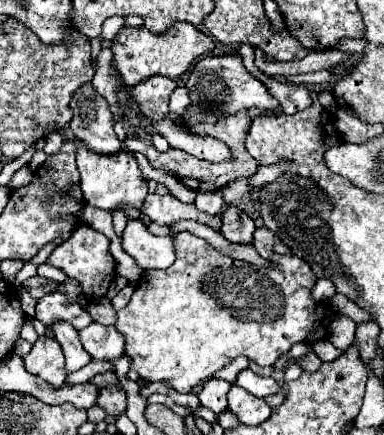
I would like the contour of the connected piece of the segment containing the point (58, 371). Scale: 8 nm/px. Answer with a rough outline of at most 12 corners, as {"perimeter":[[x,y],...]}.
{"perimeter":[[39,338],[23,356],[27,372],[59,388],[65,360],[53,338]]}

